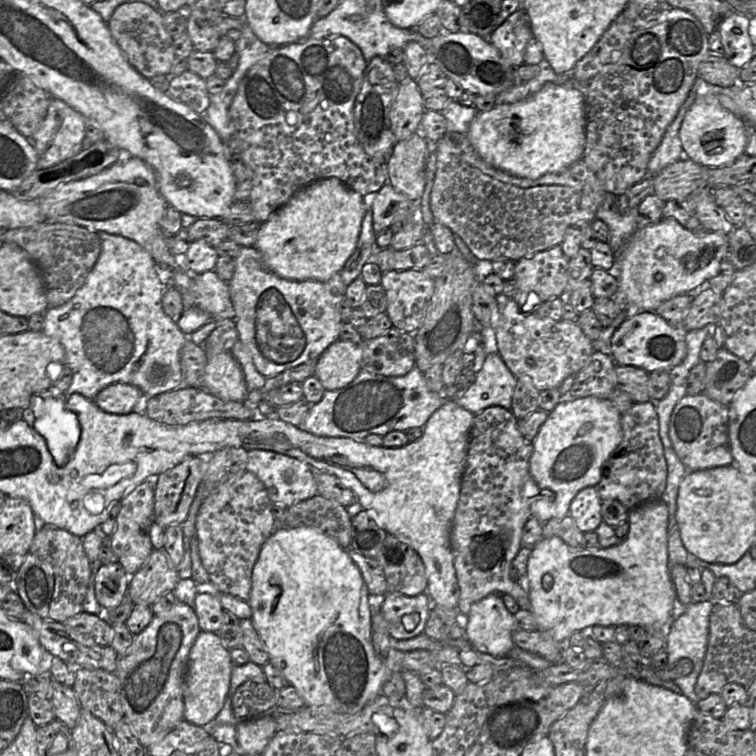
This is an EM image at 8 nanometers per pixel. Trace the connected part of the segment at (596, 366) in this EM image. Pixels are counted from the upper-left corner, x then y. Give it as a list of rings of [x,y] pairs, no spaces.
[[[594,351],[576,374],[570,390],[560,395],[559,402],[587,396],[608,399],[612,391],[617,388],[616,365],[609,355]]]

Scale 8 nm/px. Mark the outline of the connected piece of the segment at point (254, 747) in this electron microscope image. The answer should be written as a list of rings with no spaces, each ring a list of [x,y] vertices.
[[[271,714],[253,719],[239,720],[235,726],[236,740],[244,755],[263,753],[276,733],[275,719]]]

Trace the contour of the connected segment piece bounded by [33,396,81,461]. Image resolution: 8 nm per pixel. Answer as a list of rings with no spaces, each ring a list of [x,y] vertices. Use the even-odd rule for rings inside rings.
[[[49,396],[43,398],[43,414],[39,417],[35,417],[33,429],[43,436],[47,445],[52,443],[54,449],[62,449],[66,452],[67,461],[68,457],[78,445],[81,434],[81,427],[76,414],[68,410],[65,406],[65,401],[61,398]]]

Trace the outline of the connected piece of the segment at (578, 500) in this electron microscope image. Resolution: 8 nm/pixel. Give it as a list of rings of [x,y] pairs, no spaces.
[[[595,486],[581,489],[570,504],[569,515],[574,519],[578,529],[583,532],[595,531],[602,522],[602,500]]]

